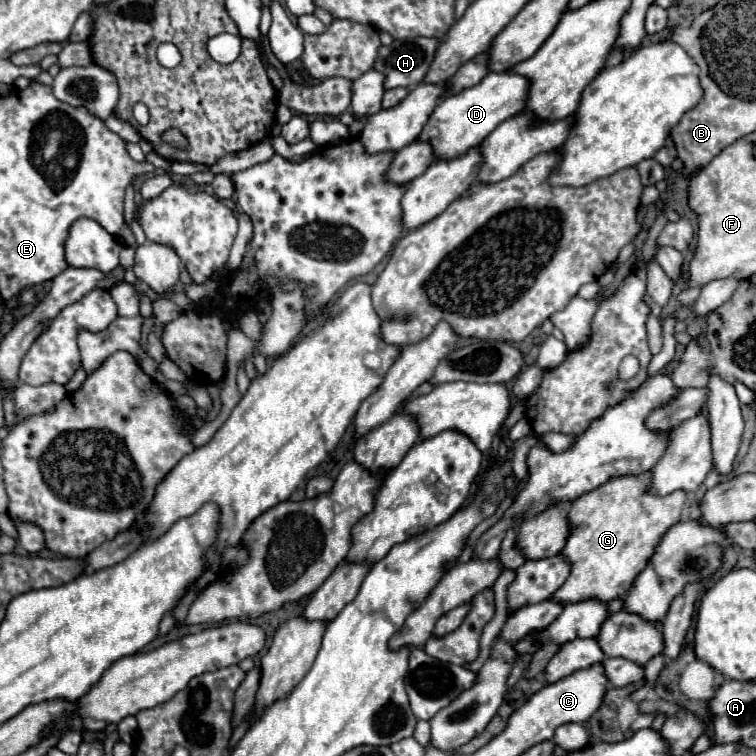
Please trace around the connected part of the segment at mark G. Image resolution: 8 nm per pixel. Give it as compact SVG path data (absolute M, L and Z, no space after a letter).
M650 473L638 477L616 477L572 503L568 511L570 535L560 551L570 563L570 575L550 601L560 601L560 605L588 599L610 603L628 593L634 577L646 567L664 533L680 521L686 503L684 491L658 497L648 493L648 485Z

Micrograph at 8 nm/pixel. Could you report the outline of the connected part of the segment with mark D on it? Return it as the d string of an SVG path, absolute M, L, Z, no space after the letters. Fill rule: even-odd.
M488 73L488 77L484 77L484 81L480 81L478 85L464 89L454 97L442 99L432 111L422 133L418 135L418 141L424 141L432 147L434 159L442 159L442 161L460 159L470 149L478 147L484 141L484 137L492 133L492 129L496 129L502 121L516 115L524 107L526 89L528 89L528 81L520 75Z

